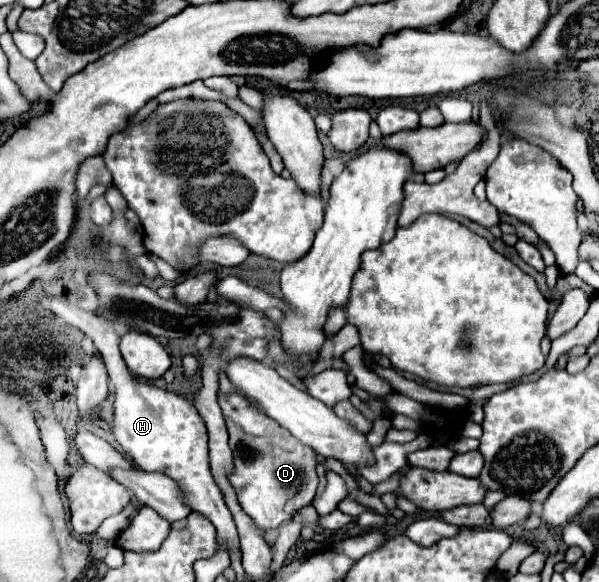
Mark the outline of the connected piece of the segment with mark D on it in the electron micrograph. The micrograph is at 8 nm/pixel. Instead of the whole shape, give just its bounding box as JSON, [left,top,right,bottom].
[220,393,318,533]

